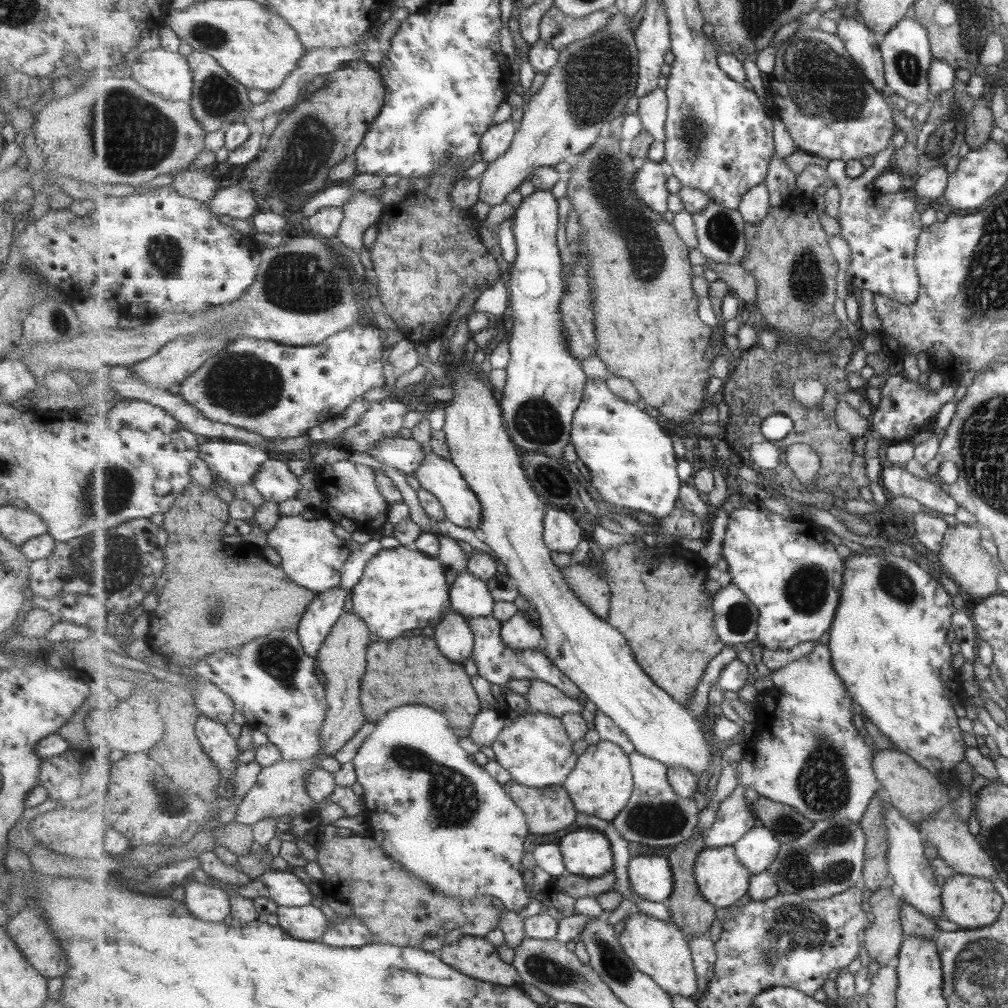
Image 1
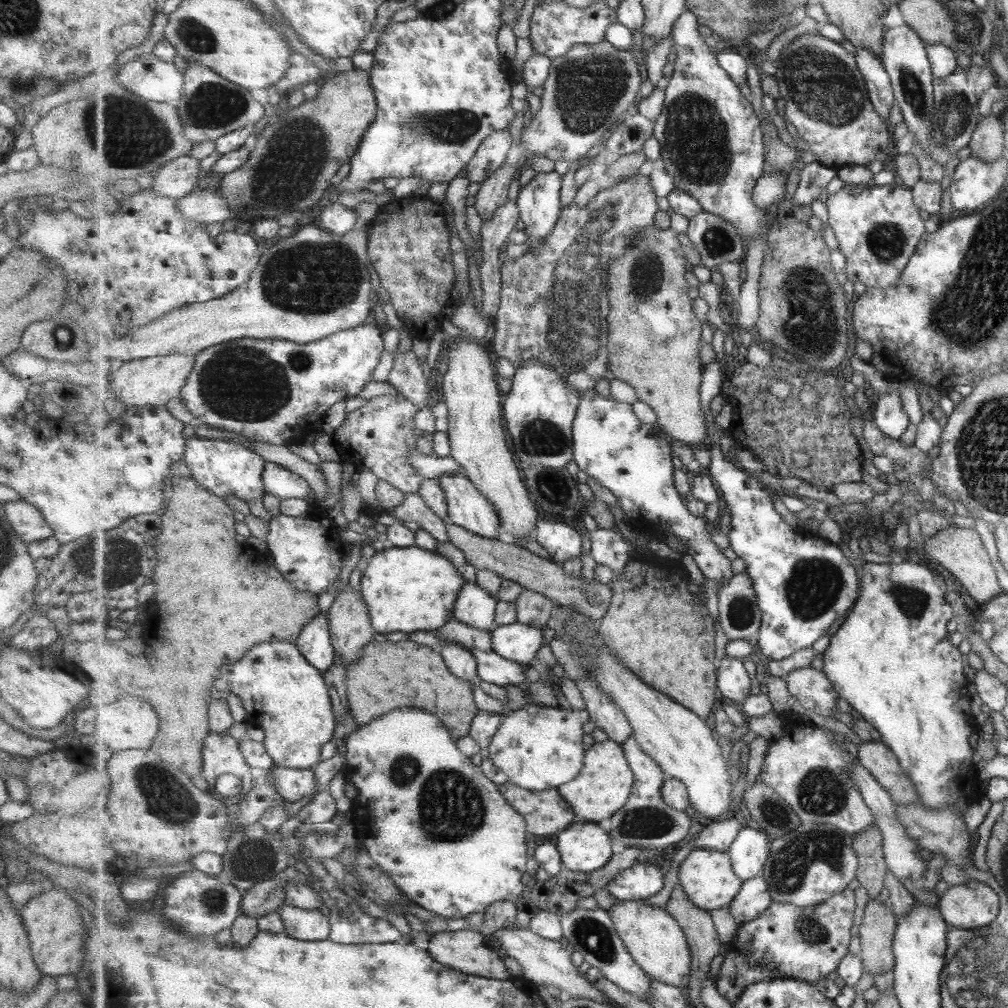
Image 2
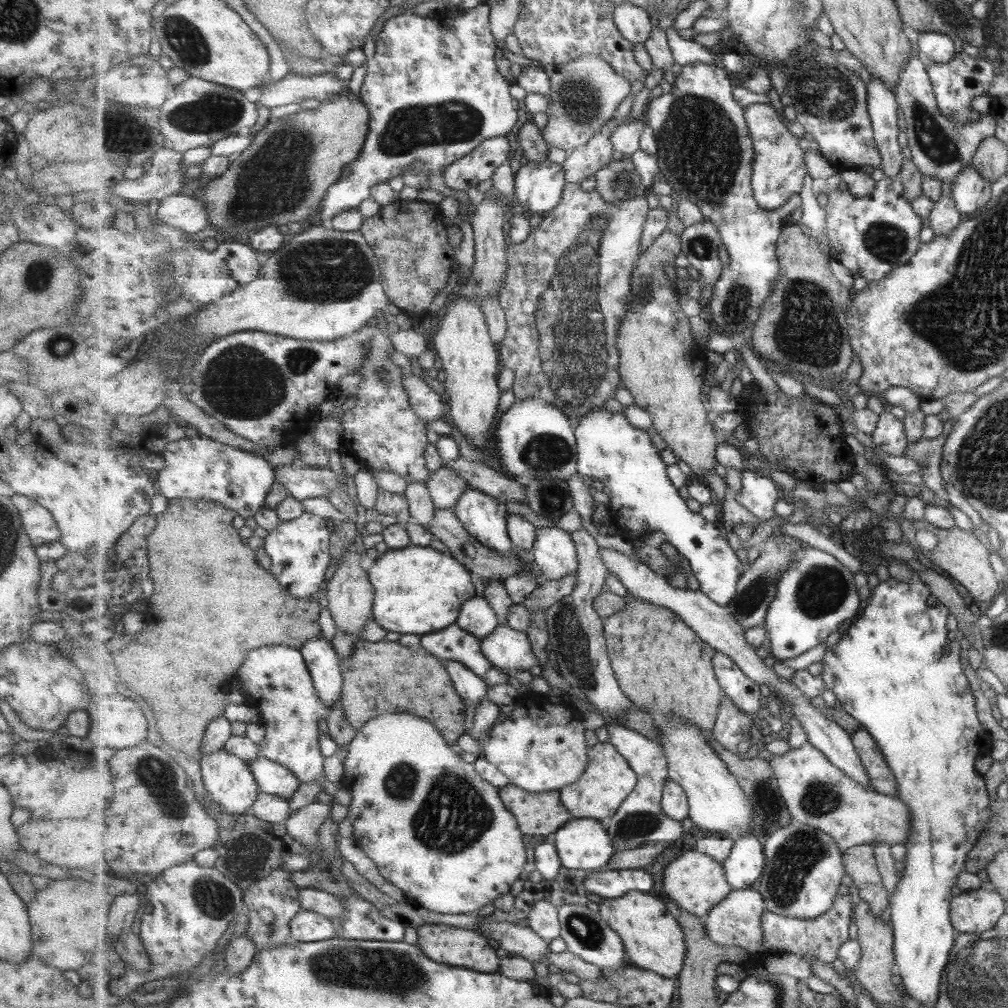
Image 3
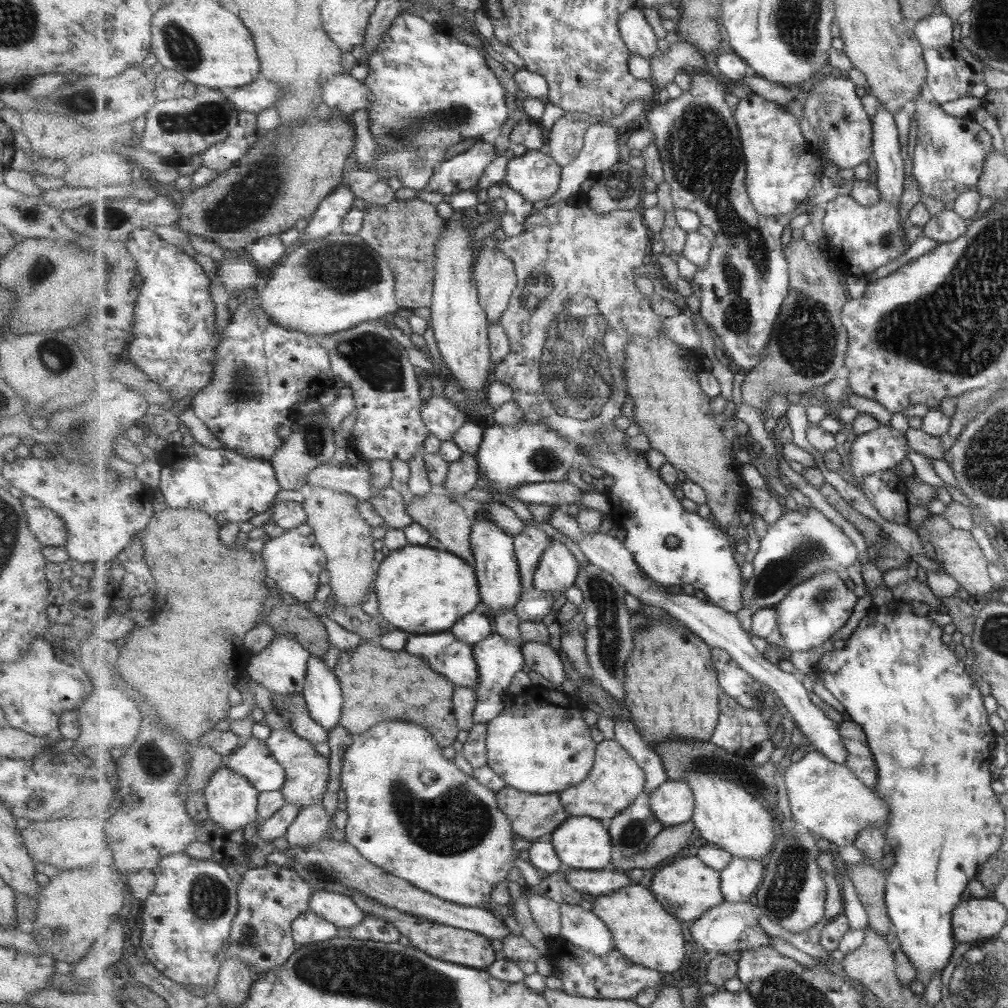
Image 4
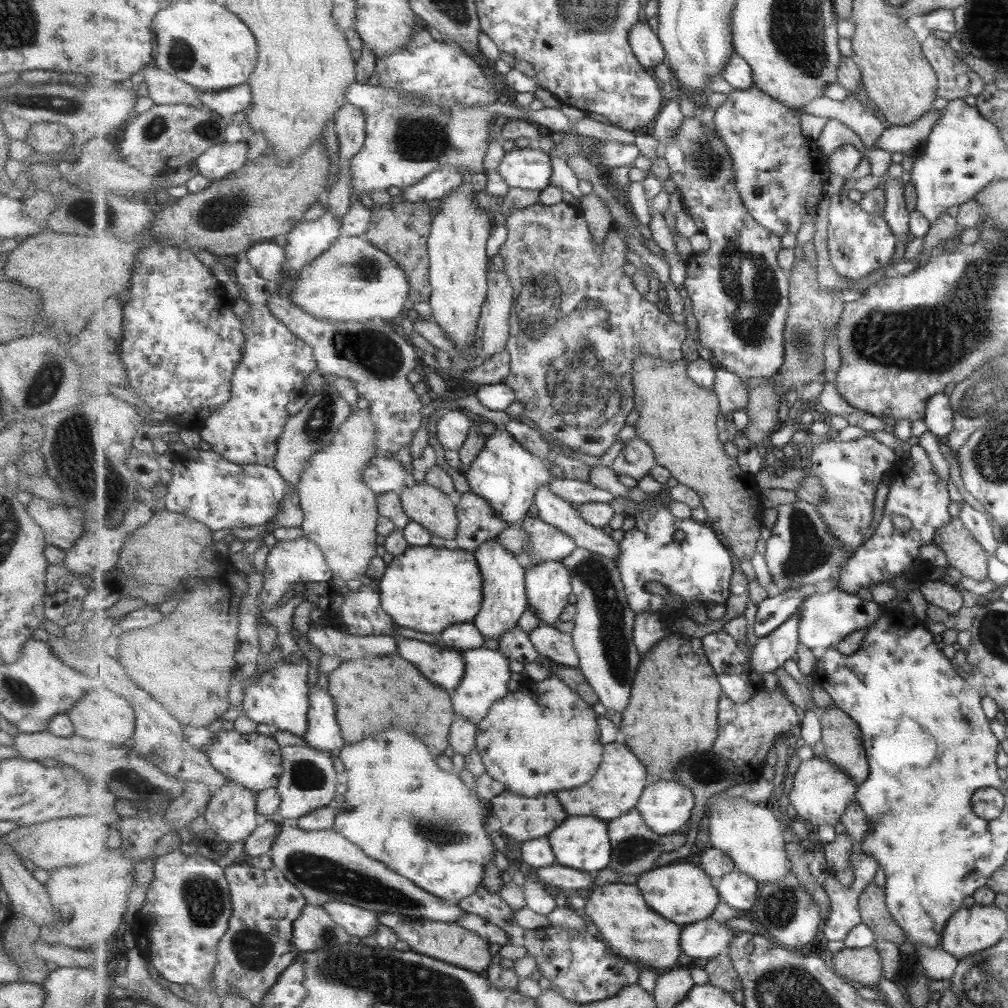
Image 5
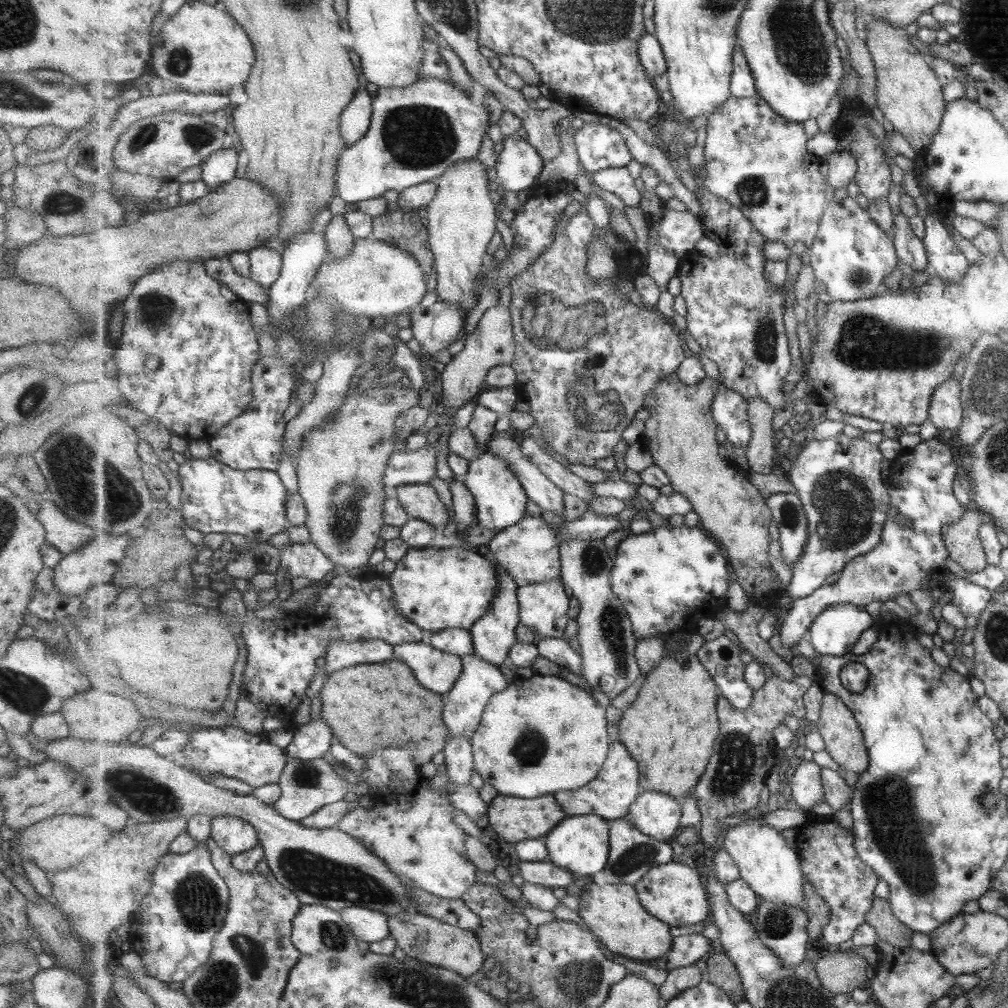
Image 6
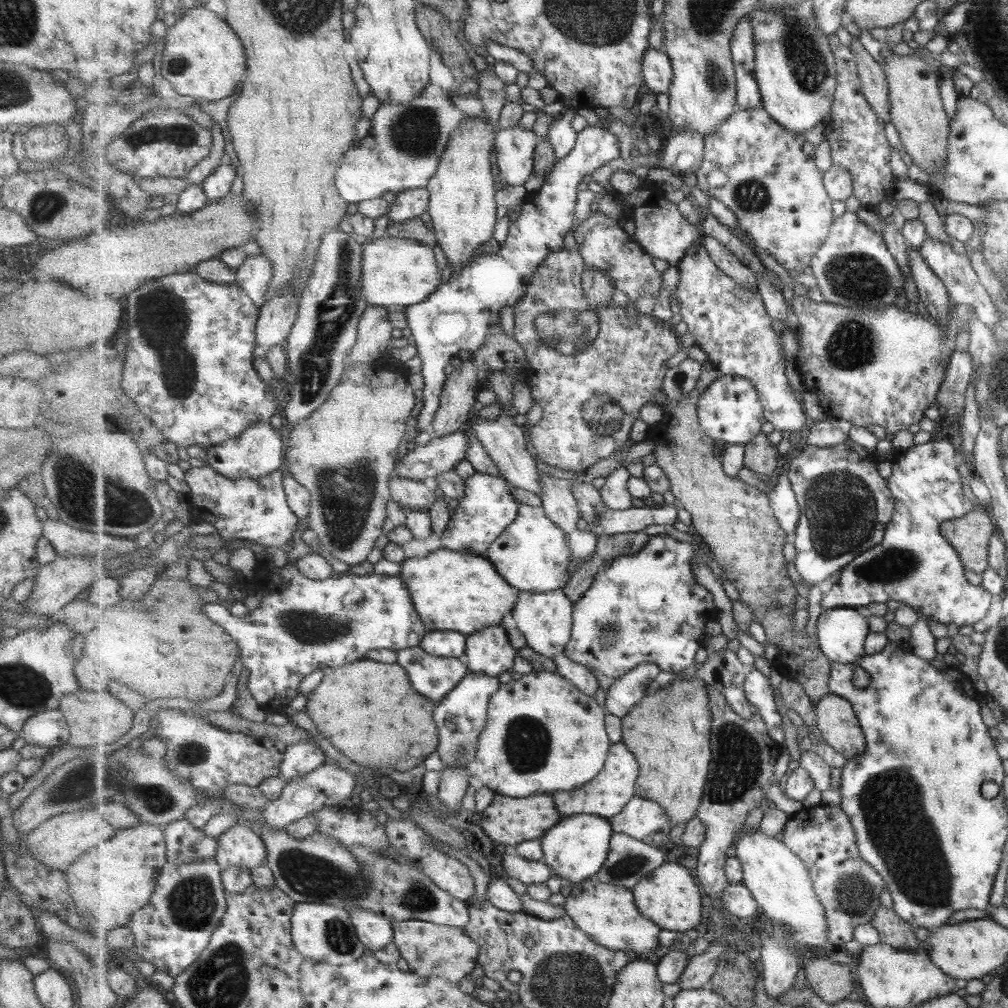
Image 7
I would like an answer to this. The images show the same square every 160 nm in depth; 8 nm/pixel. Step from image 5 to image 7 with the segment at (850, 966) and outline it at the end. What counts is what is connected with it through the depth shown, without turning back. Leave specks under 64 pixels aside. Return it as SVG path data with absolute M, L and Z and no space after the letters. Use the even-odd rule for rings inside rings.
M826 954L810 959L804 968L810 989L825 1003L839 1003L856 990L851 968L835 963Z

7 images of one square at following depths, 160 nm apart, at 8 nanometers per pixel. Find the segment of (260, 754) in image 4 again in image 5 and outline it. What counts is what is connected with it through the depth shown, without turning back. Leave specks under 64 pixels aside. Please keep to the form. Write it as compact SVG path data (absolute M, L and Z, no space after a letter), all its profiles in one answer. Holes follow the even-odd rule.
M232 729L220 730L214 741L207 745L204 751L210 758L211 764L228 779L258 793L279 786L284 773L282 749L274 736L258 732L242 733Z

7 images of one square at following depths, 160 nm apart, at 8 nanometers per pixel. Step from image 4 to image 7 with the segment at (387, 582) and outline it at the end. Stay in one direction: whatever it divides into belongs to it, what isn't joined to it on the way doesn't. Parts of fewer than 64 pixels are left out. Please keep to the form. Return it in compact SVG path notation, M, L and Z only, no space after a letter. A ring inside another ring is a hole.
M440 548L425 557L413 557L401 564L401 578L414 599L415 608L419 610L423 622L427 622L429 631L460 632L467 636L490 626L502 626L504 618L512 614L520 597L520 591L511 586L498 572L498 567L489 558L481 555L459 553L453 550Z

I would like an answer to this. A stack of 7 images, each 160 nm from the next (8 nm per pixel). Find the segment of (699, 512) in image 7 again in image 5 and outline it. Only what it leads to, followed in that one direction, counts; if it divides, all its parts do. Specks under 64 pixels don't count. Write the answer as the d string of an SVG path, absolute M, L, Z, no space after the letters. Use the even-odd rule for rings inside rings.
M644 354L640 356L634 364L634 385L635 387L635 398L637 412L640 414L640 419L637 424L635 424L635 435L646 442L648 442L655 451L657 463L665 468L668 468L672 472L672 477L681 484L685 484L692 488L699 494L702 500L702 506L706 507L707 513L709 514L708 520L705 522L709 524L710 528L715 530L722 535L730 548L733 556L736 557L736 561L748 560L750 561L755 552L757 553L757 546L759 546L759 540L761 540L761 528L764 527L763 524L763 512L765 512L765 507L761 503L761 489L757 486L755 482L755 475L744 471L736 458L731 458L725 452L725 446L723 442L719 440L719 428L717 428L717 422L719 422L719 414L722 414L720 407L718 394L713 389L706 389L700 387L698 383L694 381L689 375L688 371L688 361L682 358L681 360L663 360L658 356L647 356Z

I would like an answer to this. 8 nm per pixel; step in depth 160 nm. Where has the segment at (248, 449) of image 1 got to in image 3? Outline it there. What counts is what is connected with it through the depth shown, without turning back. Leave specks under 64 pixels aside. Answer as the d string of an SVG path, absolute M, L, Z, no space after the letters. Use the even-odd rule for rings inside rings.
M199 433L196 437L169 441L162 456L166 467L156 474L157 486L168 500L211 500L235 511L244 520L255 517L267 506L267 497L277 481L275 467L265 457Z

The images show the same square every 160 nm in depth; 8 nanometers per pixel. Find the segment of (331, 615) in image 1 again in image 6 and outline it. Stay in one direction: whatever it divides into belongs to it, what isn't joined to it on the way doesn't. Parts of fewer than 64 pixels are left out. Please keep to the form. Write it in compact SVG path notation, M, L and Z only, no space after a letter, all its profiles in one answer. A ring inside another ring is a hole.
M320 717L295 730L293 742L286 748L290 758L311 761L325 758L331 748L334 730Z

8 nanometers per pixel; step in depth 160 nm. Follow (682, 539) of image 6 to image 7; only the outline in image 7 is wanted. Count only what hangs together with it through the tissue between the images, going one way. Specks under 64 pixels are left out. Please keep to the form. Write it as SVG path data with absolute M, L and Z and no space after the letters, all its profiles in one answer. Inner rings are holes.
M667 534L653 535L641 553L619 557L609 568L598 572L593 587L579 602L574 603L573 633L565 650L567 657L589 670L612 676L615 680L643 663L655 663L661 669L677 675L691 670L695 659L700 658L708 638L705 634L707 623L718 617L713 594L697 584L693 576L691 560L698 550L697 544L693 546L689 542L679 542ZM608 628L614 628L610 634L612 639L610 643L604 643Z

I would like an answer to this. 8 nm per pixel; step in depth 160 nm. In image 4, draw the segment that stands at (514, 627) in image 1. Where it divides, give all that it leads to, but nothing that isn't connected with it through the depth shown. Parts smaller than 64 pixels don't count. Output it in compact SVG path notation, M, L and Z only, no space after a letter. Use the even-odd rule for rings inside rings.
M495 632L489 638L478 642L474 646L475 659L478 660L478 671L480 674L480 683L474 687L477 695L477 704L474 708L474 719L476 724L488 723L497 718L510 702L507 688L511 686L515 674L523 670L523 665L527 664L523 655L523 647L520 642L511 642L505 640L499 633Z

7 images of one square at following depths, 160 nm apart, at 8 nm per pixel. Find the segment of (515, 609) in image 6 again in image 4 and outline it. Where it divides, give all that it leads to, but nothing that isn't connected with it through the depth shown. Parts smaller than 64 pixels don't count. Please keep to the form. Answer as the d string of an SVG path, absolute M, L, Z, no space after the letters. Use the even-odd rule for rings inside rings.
M481 508L477 510L472 529L471 545L475 554L475 569L478 575L480 594L484 603L484 613L495 617L504 610L516 608L517 603L524 594L523 582L519 576L519 561L515 552L514 536L507 535L503 528L485 519Z

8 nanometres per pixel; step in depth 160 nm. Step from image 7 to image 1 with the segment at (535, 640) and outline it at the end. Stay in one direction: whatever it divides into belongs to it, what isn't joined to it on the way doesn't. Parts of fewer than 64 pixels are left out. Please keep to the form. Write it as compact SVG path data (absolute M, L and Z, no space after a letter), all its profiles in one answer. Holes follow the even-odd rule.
M548 510L544 521L544 539L551 551L572 554L587 532L582 521L561 510Z

